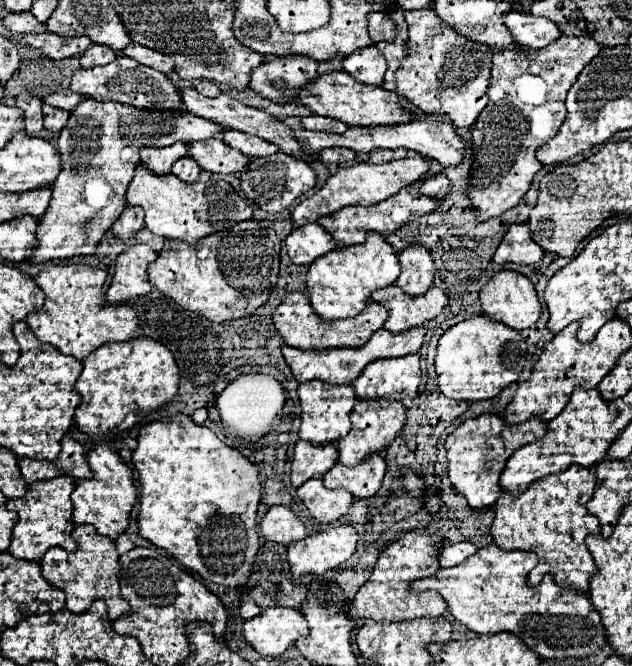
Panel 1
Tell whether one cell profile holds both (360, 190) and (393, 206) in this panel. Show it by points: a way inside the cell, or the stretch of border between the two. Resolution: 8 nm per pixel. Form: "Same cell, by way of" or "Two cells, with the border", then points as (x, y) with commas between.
Two cells, with the border (318, 222), (318, 219), (326, 217), (330, 213), (335, 213), (338, 209), (343, 209), (344, 207), (375, 205), (399, 193), (403, 188), (412, 185)

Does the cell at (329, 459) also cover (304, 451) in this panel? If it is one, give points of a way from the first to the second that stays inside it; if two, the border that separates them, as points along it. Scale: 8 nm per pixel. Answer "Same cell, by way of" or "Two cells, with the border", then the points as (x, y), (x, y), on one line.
Same cell, by way of (319, 453)

